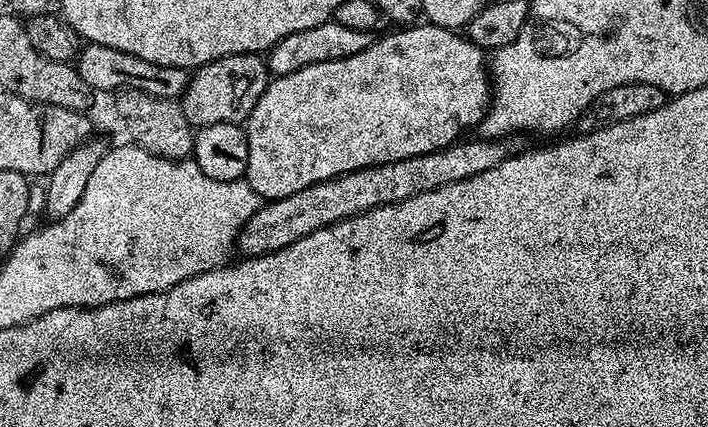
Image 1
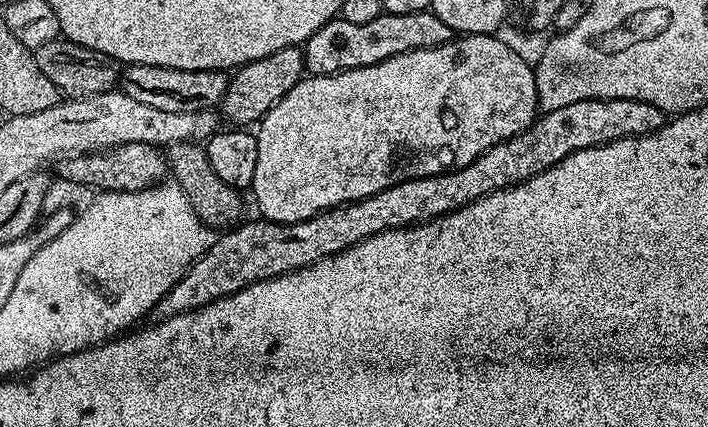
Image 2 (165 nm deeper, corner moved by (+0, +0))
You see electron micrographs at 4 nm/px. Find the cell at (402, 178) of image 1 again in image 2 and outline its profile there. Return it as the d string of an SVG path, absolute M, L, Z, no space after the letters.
M579 100L558 110L537 115L532 125L514 138L495 144L470 166L454 168L437 176L398 182L370 198L328 208L314 218L279 224L255 218L249 224L240 222L231 230L217 235L212 244L190 266L182 279L155 306L157 317L177 316L206 306L223 296L234 294L259 280L269 280L287 272L310 266L327 256L345 252L350 246L395 228L411 228L437 216L458 210L478 198L503 188L512 188L524 180L542 174L550 166L562 162L570 154L599 144L609 144L627 136L645 136L666 123L666 114L650 102L641 100Z

